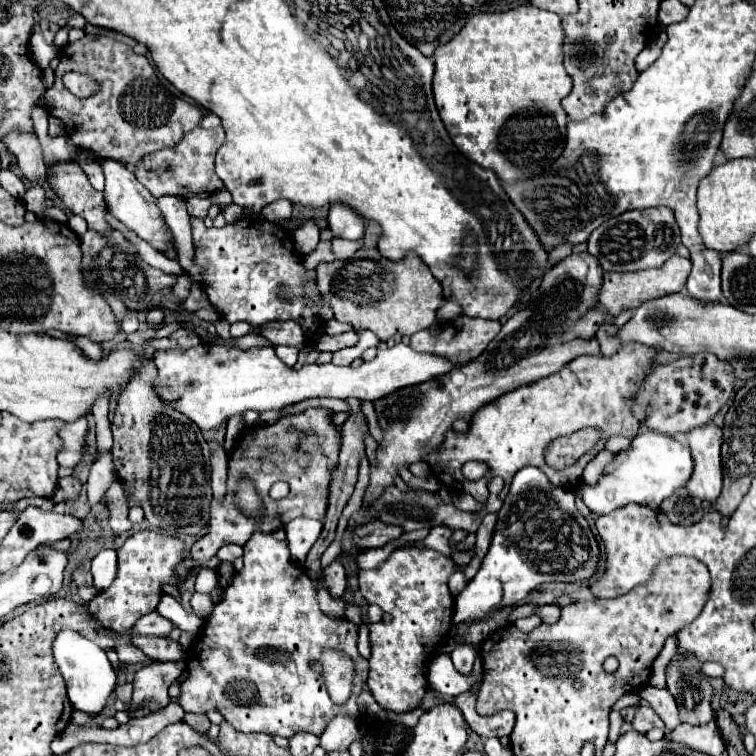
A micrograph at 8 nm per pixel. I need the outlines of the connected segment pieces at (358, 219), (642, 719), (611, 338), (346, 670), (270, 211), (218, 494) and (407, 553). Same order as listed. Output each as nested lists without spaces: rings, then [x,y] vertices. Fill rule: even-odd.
[[[334,203],[328,215],[328,227],[336,237],[358,241],[364,237],[364,217],[358,215],[350,205]]]
[[[640,705],[636,709],[636,715],[632,719],[632,729],[638,733],[648,733],[654,727],[664,727],[664,723],[660,721],[660,717],[654,713],[652,707],[648,705]]]
[[[606,323],[604,327],[600,327],[596,339],[602,347],[602,355],[614,355],[620,351],[620,341],[616,337],[618,337],[618,327],[614,327],[612,323]]]
[[[324,651],[318,659],[322,665],[322,677],[328,687],[330,699],[334,703],[346,703],[352,693],[352,679],[354,679],[354,665],[342,653]]]
[[[278,199],[272,205],[266,205],[262,209],[262,215],[270,221],[270,223],[278,223],[282,219],[288,219],[292,215],[292,203],[288,199]]]
[[[222,447],[212,451],[212,491],[216,501],[224,501],[226,497],[226,473],[228,473],[228,457]]]
[[[402,547],[376,569],[360,571],[360,593],[368,603],[376,603],[384,613],[392,615],[390,623],[370,625],[370,673],[368,687],[382,709],[392,713],[408,713],[420,707],[429,689],[426,667],[434,653],[448,641],[452,625],[454,598],[448,593],[448,577],[454,563],[434,549]]]

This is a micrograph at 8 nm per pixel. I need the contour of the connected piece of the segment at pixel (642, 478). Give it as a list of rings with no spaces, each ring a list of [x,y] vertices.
[[[642,431],[634,437],[632,445],[626,451],[614,455],[612,463],[604,469],[602,479],[596,485],[582,483],[578,493],[582,495],[584,505],[596,513],[606,515],[614,509],[626,507],[630,503],[638,503],[650,509],[660,509],[660,503],[670,497],[676,489],[684,487],[692,475],[692,457],[690,449],[668,435],[660,435],[656,431]]]

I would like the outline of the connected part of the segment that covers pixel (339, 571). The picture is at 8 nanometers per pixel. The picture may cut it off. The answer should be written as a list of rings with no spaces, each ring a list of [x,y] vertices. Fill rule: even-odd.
[[[332,561],[328,567],[324,567],[324,583],[332,597],[342,597],[346,591],[346,571],[338,561]]]

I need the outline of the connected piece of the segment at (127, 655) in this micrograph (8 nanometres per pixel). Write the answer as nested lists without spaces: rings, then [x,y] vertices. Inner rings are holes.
[[[120,639],[116,641],[118,645],[118,657],[122,663],[150,663],[150,659],[134,645],[124,645]]]

